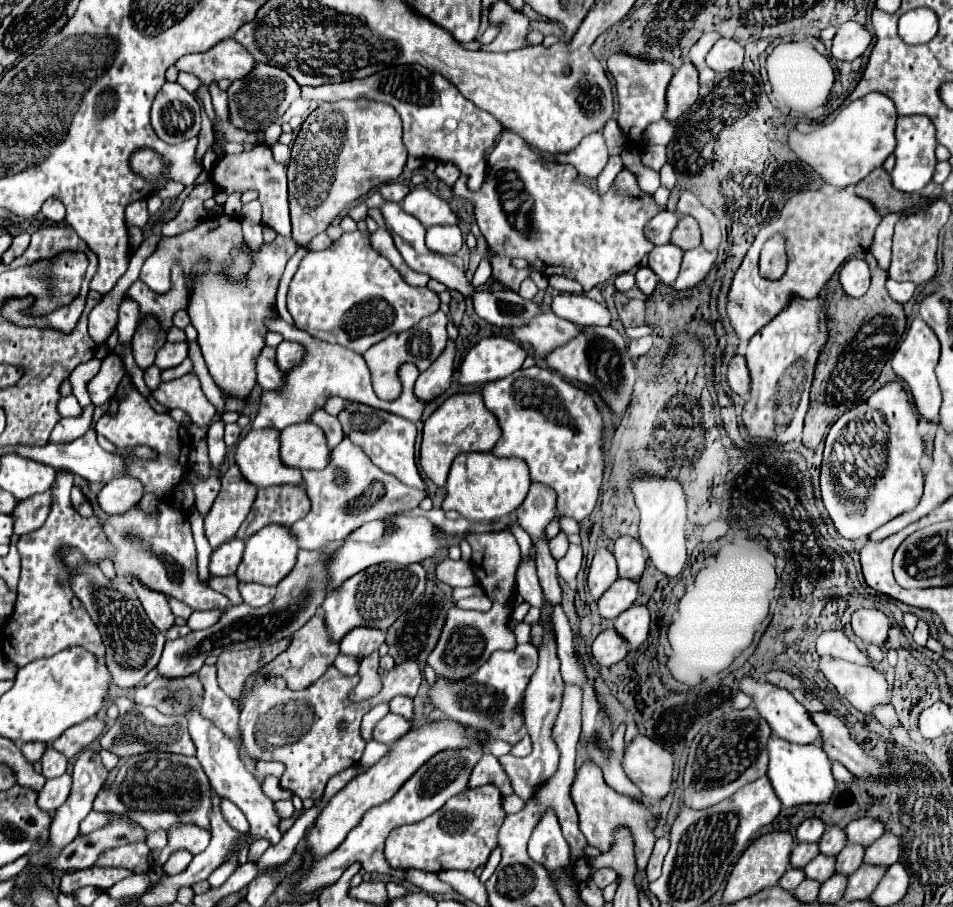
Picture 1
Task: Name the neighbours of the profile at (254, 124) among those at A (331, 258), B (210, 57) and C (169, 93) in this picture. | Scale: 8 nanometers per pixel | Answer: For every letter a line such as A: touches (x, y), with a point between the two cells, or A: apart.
A: apart
B: touches (247, 75)
C: apart

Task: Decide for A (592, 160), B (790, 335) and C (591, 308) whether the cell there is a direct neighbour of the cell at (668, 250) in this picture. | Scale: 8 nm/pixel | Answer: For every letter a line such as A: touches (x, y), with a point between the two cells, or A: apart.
A: apart
B: apart
C: apart

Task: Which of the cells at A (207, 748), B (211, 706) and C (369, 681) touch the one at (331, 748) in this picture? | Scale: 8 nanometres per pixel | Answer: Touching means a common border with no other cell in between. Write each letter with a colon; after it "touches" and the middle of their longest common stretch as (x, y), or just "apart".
A: touches (238, 752)
B: touches (237, 724)
C: touches (356, 685)

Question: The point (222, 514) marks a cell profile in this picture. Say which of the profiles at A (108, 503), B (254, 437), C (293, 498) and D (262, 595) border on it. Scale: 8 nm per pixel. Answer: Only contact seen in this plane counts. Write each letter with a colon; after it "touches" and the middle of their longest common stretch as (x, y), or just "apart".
A: apart
B: touches (244, 476)
C: touches (248, 512)
D: apart

